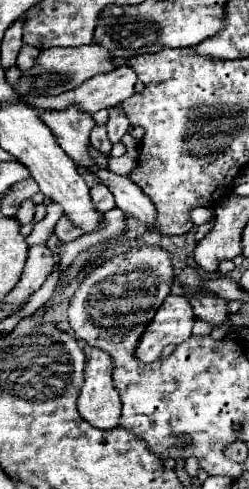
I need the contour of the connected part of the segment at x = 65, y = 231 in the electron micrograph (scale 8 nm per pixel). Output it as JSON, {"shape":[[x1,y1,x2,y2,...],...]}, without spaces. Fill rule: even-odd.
{"shape":[[64,215,58,223,56,223,56,237,62,241,62,243,68,243,68,241,72,241,72,239,76,239,76,237,80,237,82,233,80,233,80,229,74,229,72,225,70,225,70,219]]}

